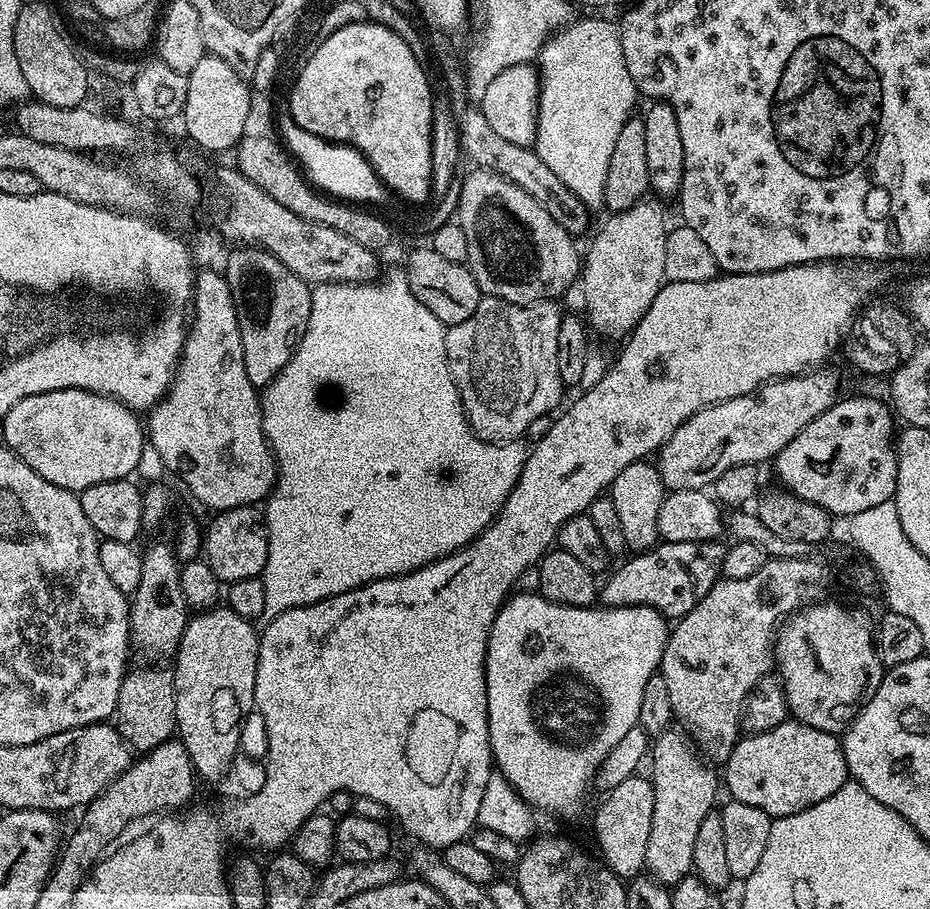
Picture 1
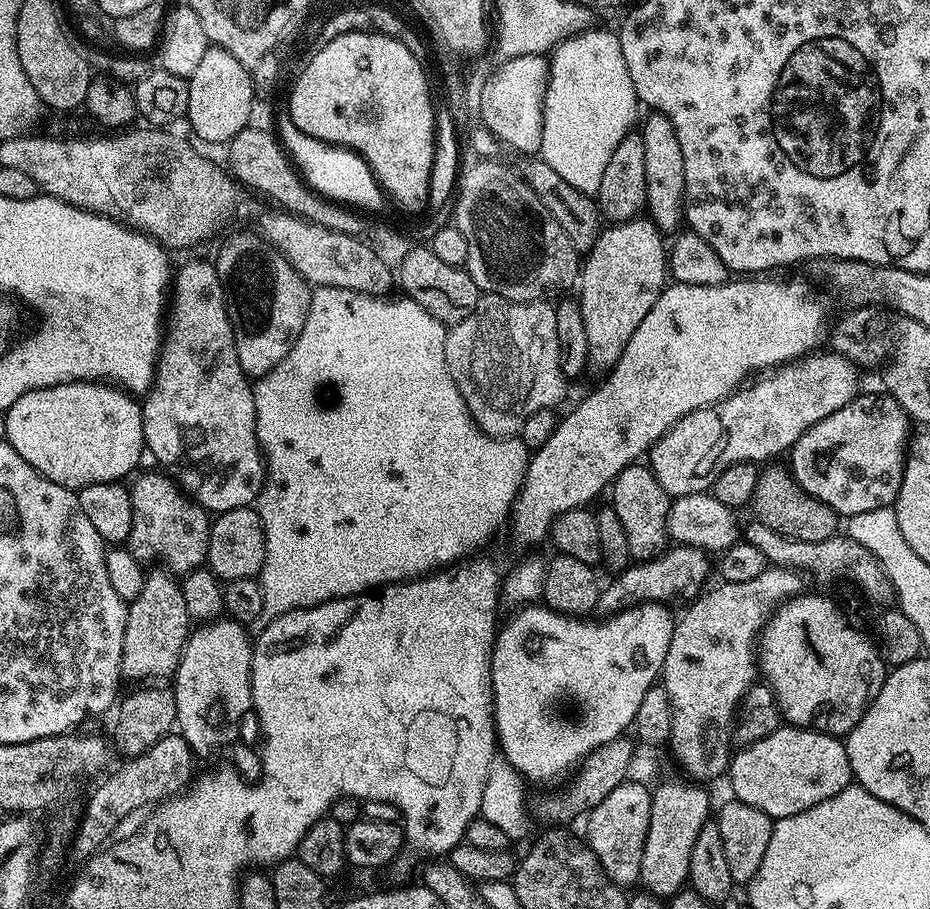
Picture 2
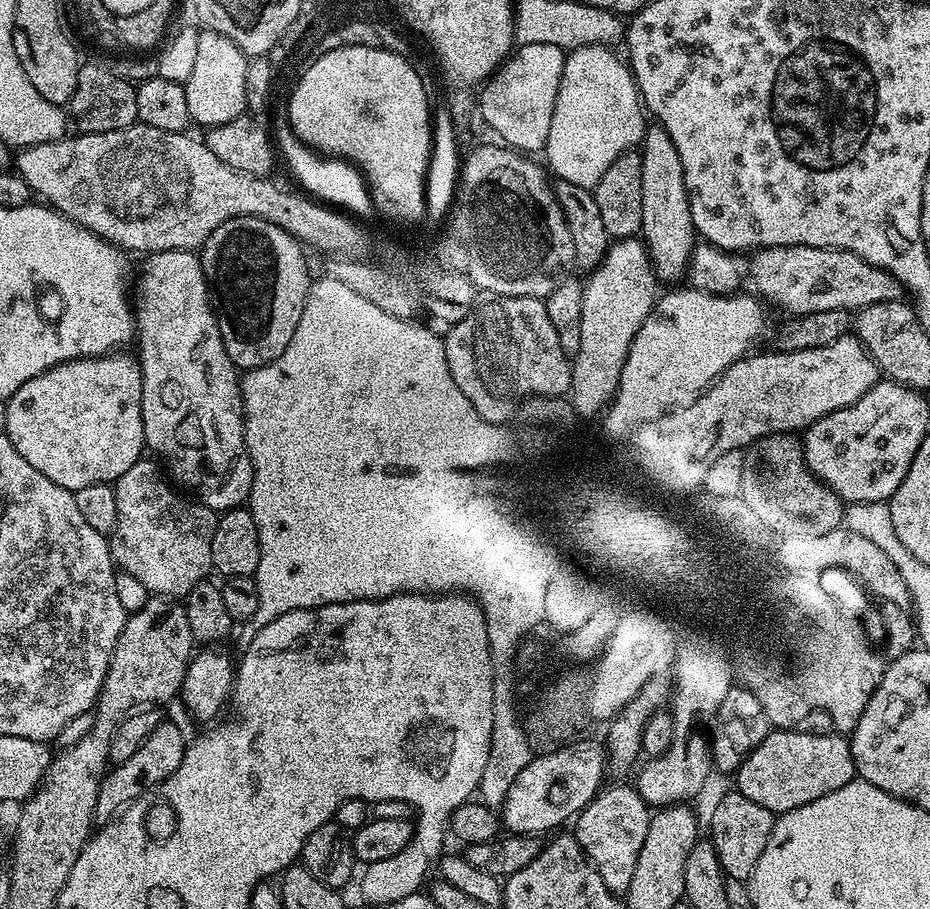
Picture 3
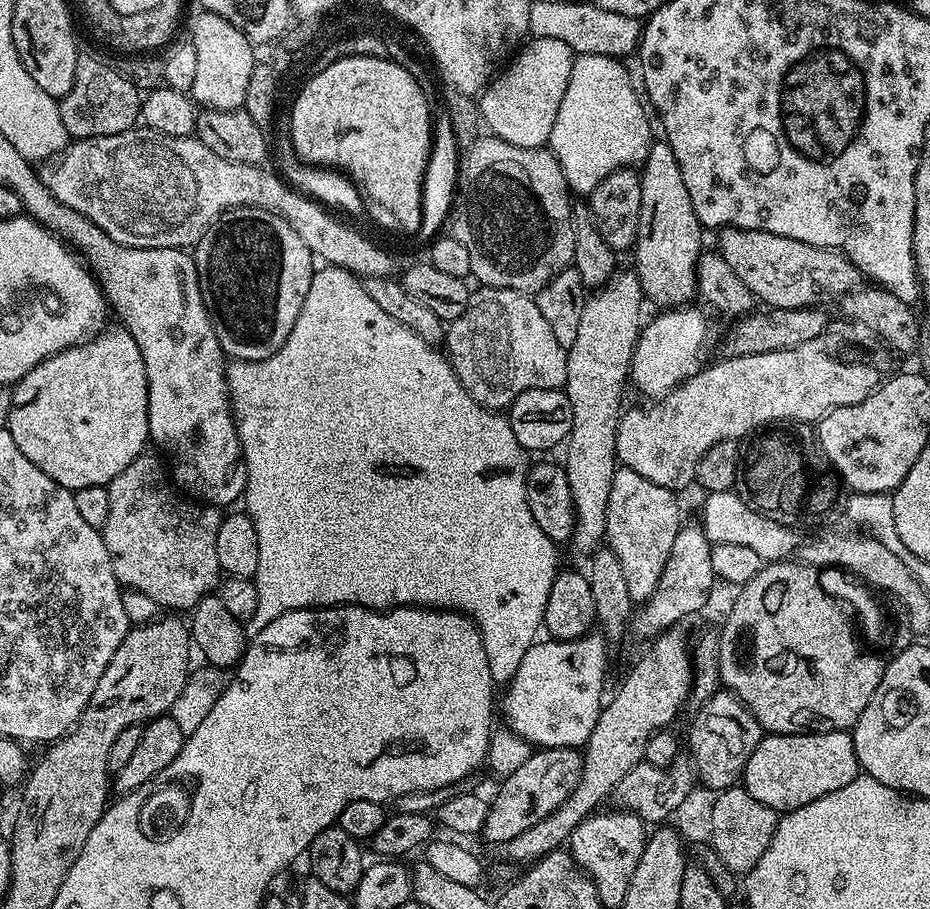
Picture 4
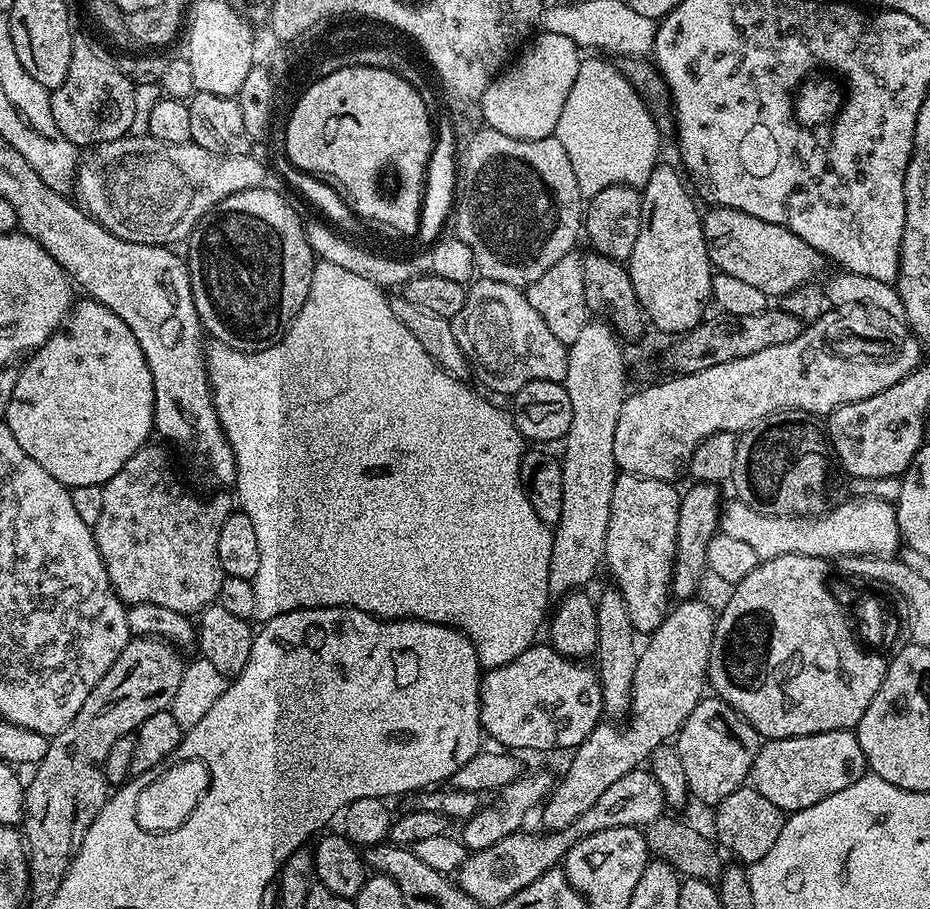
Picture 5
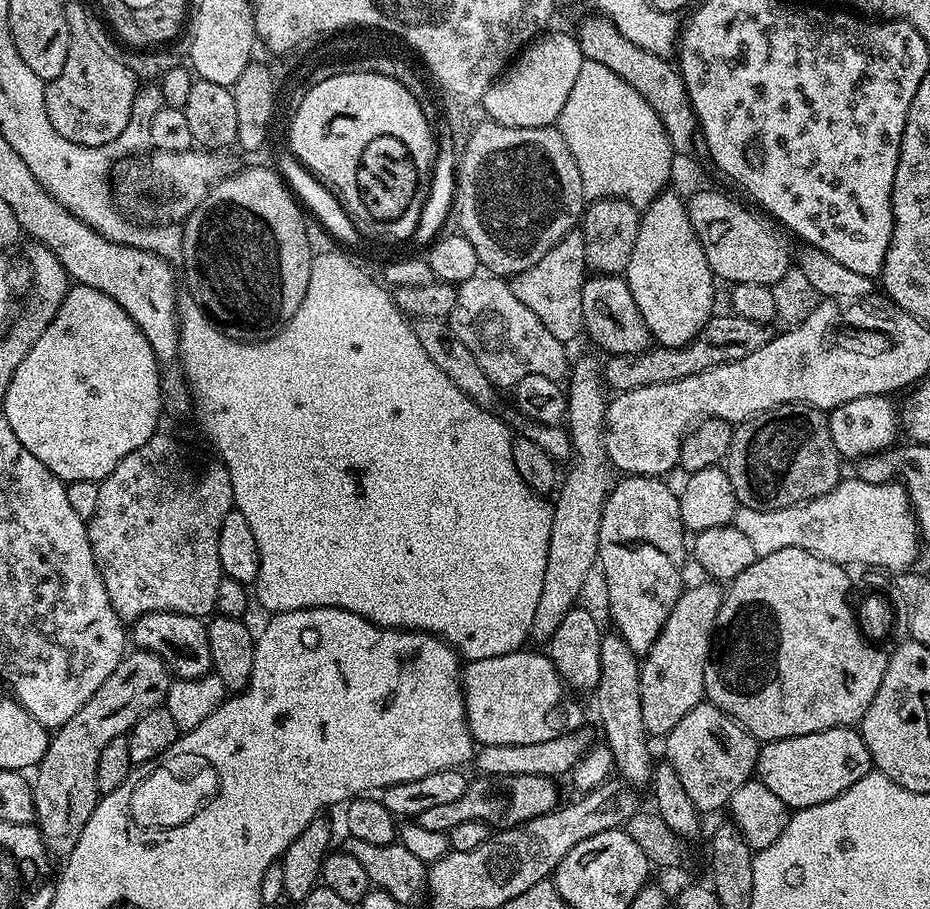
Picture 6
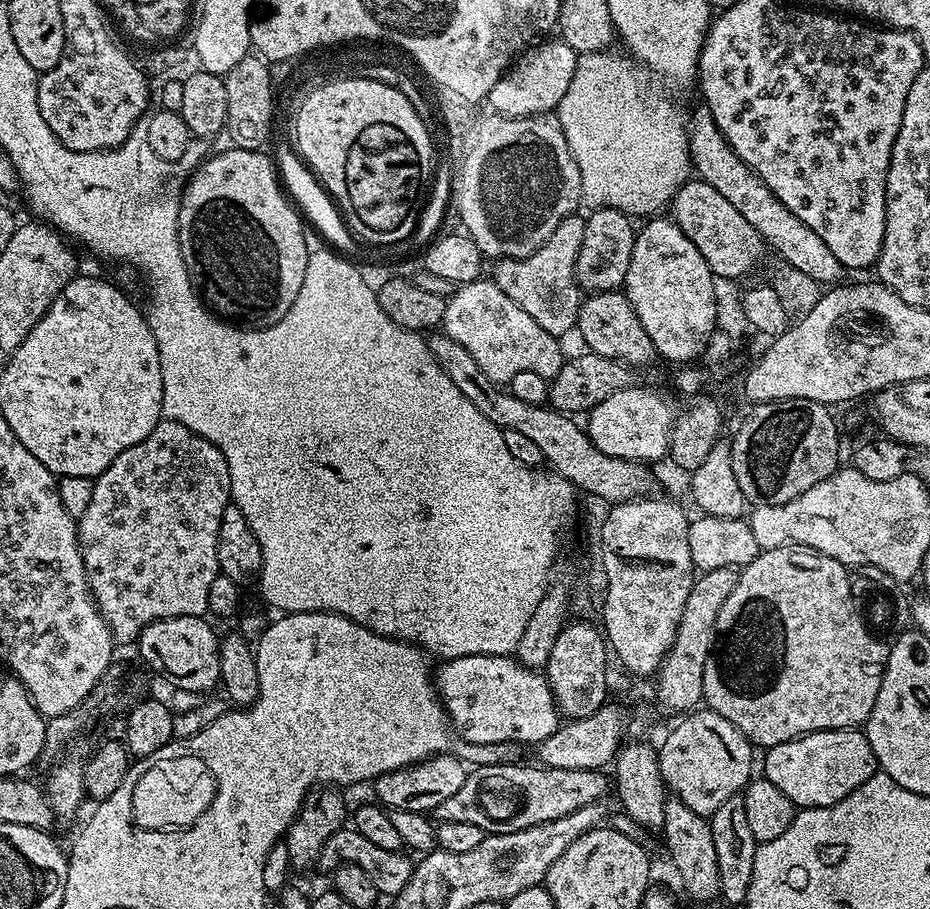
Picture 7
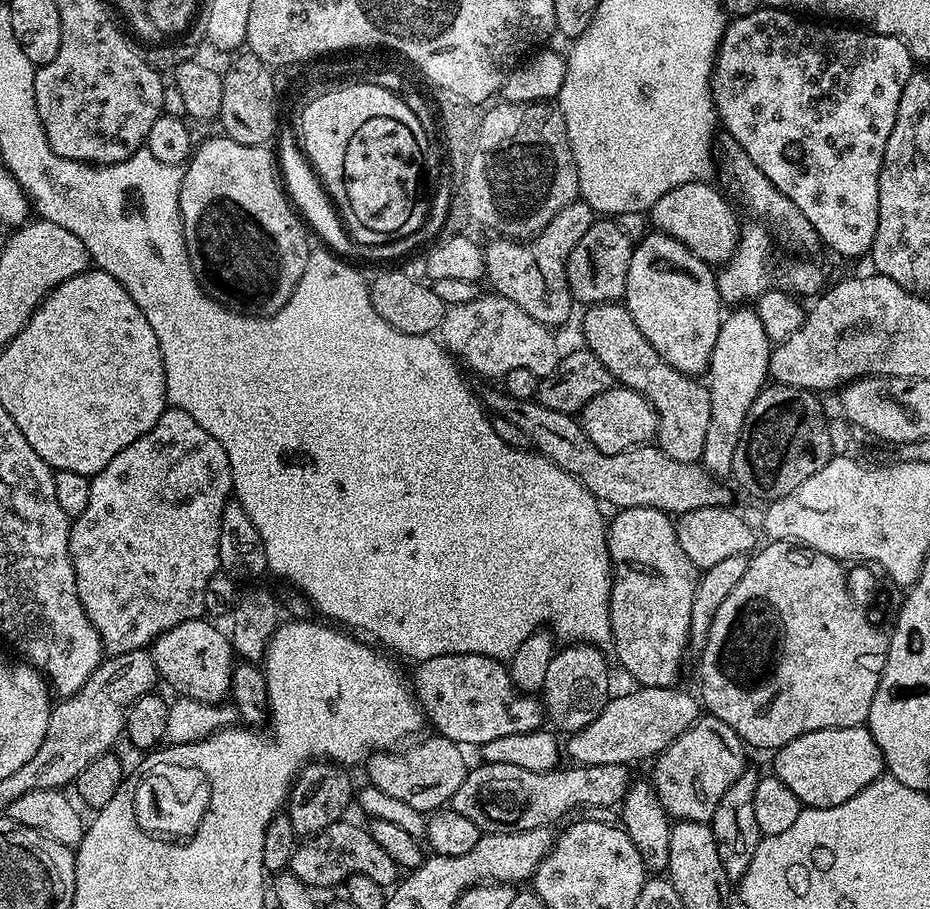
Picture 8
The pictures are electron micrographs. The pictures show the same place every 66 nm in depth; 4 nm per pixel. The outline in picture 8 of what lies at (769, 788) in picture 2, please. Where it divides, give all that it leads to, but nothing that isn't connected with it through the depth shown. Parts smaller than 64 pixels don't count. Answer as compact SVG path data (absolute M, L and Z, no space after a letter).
M867 726L814 730L775 749L773 756L776 757L772 760L771 771L790 786L801 805L810 808L842 806L842 802L866 790L866 786L885 771L882 750L878 750L878 742L874 742Z

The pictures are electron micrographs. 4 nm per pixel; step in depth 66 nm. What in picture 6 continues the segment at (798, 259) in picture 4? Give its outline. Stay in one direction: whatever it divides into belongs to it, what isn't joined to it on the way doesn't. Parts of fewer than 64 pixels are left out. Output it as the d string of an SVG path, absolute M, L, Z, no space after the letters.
M696 192L687 197L686 207L693 234L706 256L713 277L734 284L767 284L778 282L790 271L788 252L775 232L767 228L758 217L747 212L736 200L720 192Z

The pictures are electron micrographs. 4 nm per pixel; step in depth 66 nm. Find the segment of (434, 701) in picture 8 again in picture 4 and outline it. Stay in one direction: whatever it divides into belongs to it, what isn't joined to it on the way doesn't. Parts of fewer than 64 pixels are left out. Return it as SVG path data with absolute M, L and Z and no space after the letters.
M596 630L579 640L544 638L532 644L522 658L522 666L503 689L503 723L537 749L579 749L587 744L605 699L608 648L609 641Z

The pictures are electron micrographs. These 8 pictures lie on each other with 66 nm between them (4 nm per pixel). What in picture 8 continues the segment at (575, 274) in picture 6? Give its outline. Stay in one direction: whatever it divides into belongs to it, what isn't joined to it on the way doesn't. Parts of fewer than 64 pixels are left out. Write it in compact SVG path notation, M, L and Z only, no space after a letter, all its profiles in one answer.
M577 198L571 204L567 204L538 235L533 236L527 242L492 238L496 240L483 245L484 275L487 283L492 283L491 291L497 296L510 298L510 302L514 302L514 306L522 306L522 310L526 310L526 314L530 314L530 318L547 324L553 330L559 329L559 324L566 323L572 316L572 308L574 309L572 291L568 289L568 279L566 278L570 250L574 250L574 246L578 246L578 238L582 238L582 234L586 234L586 230L590 230L593 219L594 211L591 206Z

